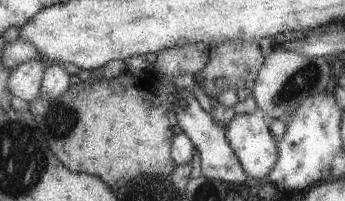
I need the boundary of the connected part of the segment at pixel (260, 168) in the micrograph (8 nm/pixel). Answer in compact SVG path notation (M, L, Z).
M238 114L229 119L224 135L249 181L266 176L277 160L277 140L270 133L269 123L253 114Z

